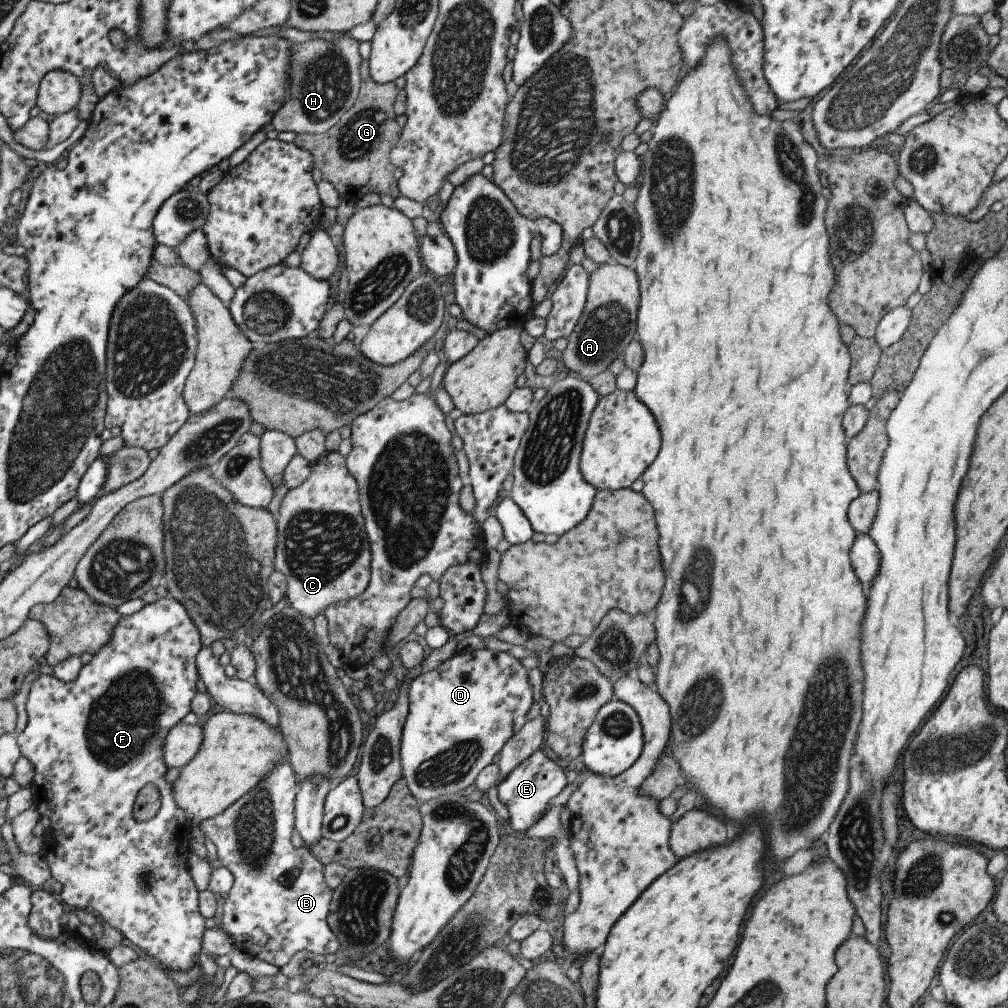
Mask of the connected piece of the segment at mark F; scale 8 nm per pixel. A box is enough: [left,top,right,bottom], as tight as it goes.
[15,596,205,974]

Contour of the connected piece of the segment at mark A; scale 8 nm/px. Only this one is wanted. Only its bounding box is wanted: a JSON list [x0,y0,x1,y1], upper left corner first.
[559,262,638,382]

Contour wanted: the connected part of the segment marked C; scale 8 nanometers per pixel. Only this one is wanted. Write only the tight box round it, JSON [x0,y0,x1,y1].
[273,451,369,621]

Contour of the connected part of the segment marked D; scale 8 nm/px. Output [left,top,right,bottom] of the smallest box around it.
[398,650,532,803]

